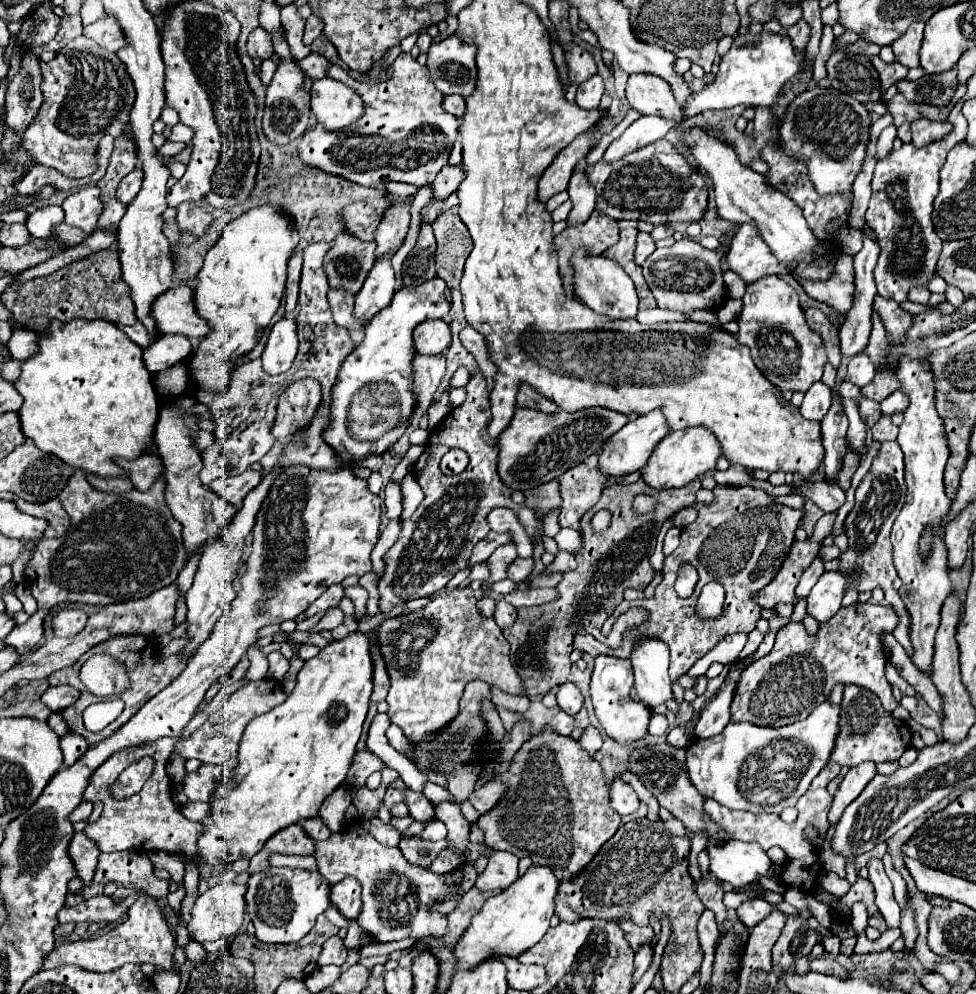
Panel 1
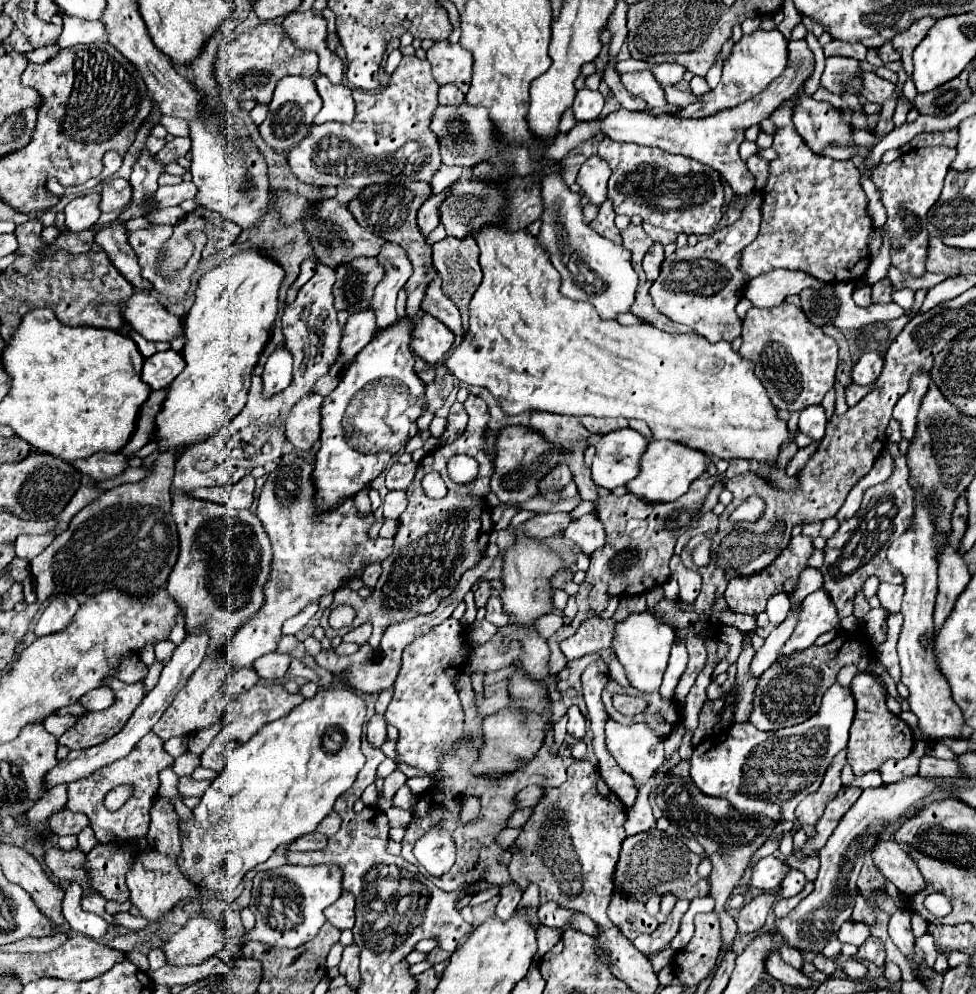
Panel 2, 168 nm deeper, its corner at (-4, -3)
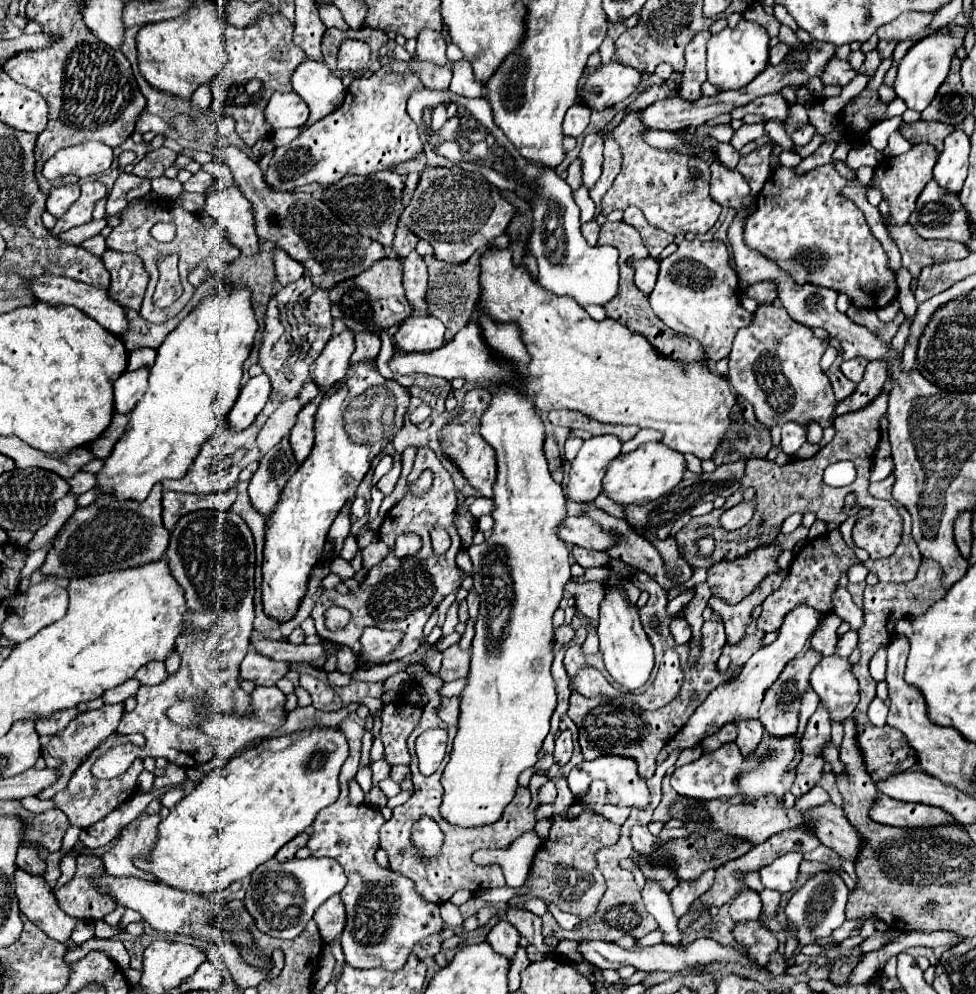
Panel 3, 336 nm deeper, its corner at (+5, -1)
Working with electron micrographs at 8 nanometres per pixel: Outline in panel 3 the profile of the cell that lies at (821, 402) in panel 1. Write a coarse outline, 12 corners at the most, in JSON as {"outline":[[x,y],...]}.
{"outline":[[795,421],[783,425],[781,445],[793,457],[807,441],[807,429]]}

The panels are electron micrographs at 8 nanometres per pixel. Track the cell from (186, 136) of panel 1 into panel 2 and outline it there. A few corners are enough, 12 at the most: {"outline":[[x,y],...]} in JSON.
{"outline":[[176,137],[156,153],[168,165],[190,151],[188,137]]}

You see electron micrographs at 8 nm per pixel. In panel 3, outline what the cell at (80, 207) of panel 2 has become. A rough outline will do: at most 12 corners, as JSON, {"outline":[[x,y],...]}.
{"outline":[[79,185],[53,189],[47,211],[61,217],[79,197]]}

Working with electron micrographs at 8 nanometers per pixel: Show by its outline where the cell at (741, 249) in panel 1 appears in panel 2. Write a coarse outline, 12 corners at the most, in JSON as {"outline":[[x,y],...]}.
{"outline":[[778,125],[748,279],[858,281],[874,223],[852,161]]}

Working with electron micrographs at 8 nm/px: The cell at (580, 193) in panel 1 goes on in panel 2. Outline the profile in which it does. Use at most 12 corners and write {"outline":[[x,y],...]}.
{"outline":[[592,155],[580,167],[576,183],[590,203],[606,199],[612,169]]}

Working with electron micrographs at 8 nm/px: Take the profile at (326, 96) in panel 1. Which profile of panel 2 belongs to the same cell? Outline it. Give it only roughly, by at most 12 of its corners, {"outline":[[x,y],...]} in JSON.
{"outline":[[324,75],[314,85],[324,101],[312,121],[350,121],[354,99],[346,85]]}

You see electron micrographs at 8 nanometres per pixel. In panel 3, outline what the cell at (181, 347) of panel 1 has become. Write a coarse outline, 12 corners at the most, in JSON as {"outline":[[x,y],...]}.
{"outline":[[149,365],[115,383],[115,413],[129,413],[149,387]]}

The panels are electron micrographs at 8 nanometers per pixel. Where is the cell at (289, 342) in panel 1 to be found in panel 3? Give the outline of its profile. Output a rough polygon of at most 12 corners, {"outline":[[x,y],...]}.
{"outline":[[219,287],[157,349],[149,389],[97,473],[143,501],[225,423],[257,331],[249,289]]}

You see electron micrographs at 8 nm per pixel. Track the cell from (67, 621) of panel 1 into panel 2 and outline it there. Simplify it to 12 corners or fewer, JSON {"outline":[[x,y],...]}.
{"outline":[[70,595],[50,597],[38,617],[38,637],[62,631],[80,603]]}

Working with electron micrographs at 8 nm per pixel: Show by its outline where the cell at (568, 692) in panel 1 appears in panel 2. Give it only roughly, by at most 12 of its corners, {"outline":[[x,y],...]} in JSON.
{"outline":[[576,705],[568,709],[568,733],[582,739],[586,719]]}

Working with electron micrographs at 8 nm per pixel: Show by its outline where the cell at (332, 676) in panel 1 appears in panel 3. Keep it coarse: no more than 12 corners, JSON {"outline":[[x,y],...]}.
{"outline":[[339,727],[261,739],[135,865],[211,895],[337,801]]}

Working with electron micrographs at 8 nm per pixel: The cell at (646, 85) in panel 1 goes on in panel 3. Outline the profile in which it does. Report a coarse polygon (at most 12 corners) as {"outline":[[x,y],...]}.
{"outline":[[609,63],[587,77],[579,97],[605,109],[635,93],[641,75]]}

